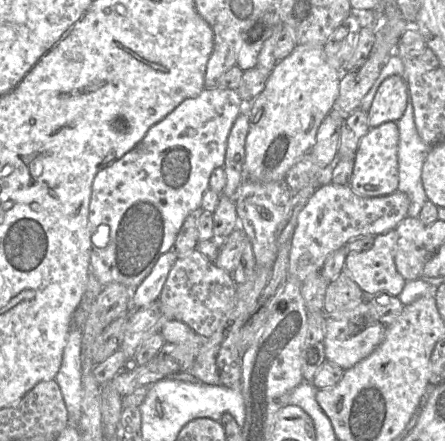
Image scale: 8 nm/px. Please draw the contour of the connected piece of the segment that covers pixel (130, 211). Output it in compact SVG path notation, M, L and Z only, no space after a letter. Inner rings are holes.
M221 87L205 88L193 98L181 102L172 112L158 123L154 124L145 134L144 138L120 159L101 169L94 177L92 193L89 204L89 236L90 236L90 269L91 274L103 285L117 282L129 289L135 289L151 272L158 258L173 249L177 234L185 218L195 209L200 208L204 192L209 189L209 178L215 168L222 167L225 162L227 140L230 130L243 110L244 101L239 97L237 90Z

